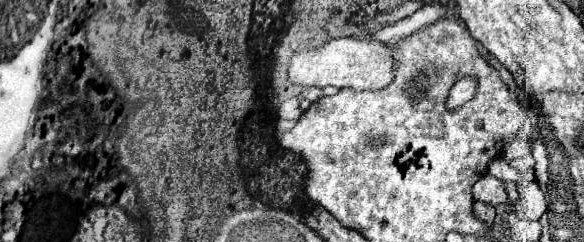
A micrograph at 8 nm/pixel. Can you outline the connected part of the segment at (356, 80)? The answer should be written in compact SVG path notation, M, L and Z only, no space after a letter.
M337 38L319 50L297 52L289 66L289 76L299 80L301 88L327 86L353 88L353 90L381 90L389 86L395 78L395 54L393 46L377 40L361 38Z

